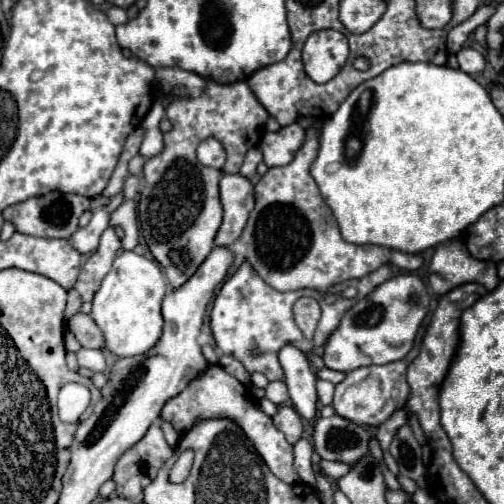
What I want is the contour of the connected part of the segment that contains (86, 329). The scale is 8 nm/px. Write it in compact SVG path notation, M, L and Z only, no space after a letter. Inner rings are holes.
M76 313L68 321L68 325L70 325L72 333L76 335L76 339L80 341L82 347L86 347L86 349L104 349L104 335L88 315Z

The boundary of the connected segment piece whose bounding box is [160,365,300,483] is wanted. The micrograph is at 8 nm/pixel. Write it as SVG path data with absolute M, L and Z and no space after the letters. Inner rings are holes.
M210 365L202 375L198 375L194 381L190 381L188 387L180 395L176 395L174 399L170 399L164 405L160 417L170 421L178 433L188 431L200 419L212 419L212 417L232 419L244 429L244 433L254 443L256 451L264 457L266 465L270 467L270 471L276 477L280 477L286 483L298 483L298 479L300 479L292 465L292 461L294 461L292 445L286 441L284 433L280 433L280 429L276 429L274 421L268 415L264 415L260 411L260 407L250 403L250 399L246 395L246 387L236 377L226 373L220 365Z

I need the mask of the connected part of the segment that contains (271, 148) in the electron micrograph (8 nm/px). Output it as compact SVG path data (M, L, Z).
M298 123L282 127L276 133L264 133L260 143L264 153L264 163L268 167L288 165L294 159L294 153L300 149L304 141L304 133L306 131Z

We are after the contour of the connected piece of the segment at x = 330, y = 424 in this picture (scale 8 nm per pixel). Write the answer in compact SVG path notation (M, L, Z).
M332 415L328 419L320 417L316 421L316 427L314 427L314 447L316 447L316 453L322 457L322 459L328 459L328 461L342 461L342 463L356 463L360 457L364 457L368 453L368 445L370 445L370 439L374 437L374 433L354 421L348 421L340 415Z

